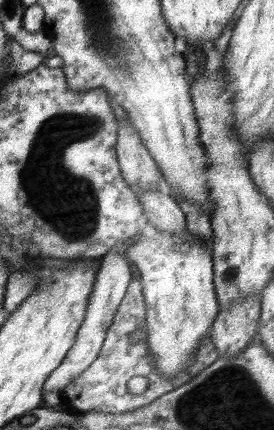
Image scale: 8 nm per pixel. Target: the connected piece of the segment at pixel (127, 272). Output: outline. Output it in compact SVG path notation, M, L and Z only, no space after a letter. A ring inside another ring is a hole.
M135 236L122 239L120 243L116 243L106 255L100 258L102 263L100 264L98 274L96 274L96 280L94 286L92 286L92 294L88 298L85 318L82 321L80 330L78 330L78 334L76 334L76 340L72 348L66 353L64 360L46 378L43 395L50 392L59 393L64 388L67 388L67 385L71 384L72 380L75 380L78 375L82 374L82 371L86 370L98 356L104 337L108 332L108 327L116 316L116 309L118 309L118 305L120 305L120 301L122 301L122 297L126 294L126 289L128 289L128 285L130 285L132 280L130 262L124 254L132 245L133 239L135 239Z

